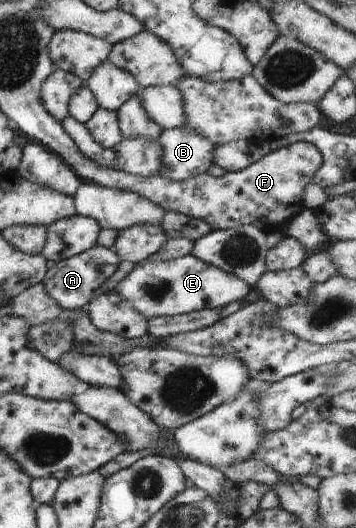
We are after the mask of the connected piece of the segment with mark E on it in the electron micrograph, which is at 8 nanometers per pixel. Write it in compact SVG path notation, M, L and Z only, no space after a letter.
M186 255L185 257L169 261L140 261L134 265L133 270L130 271L126 278L111 291L118 294L136 312L149 319L174 316L200 309L221 309L229 302L242 300L251 289L245 282L242 282L242 280L234 275L228 274L218 267L210 266L204 261L194 258L192 255Z

